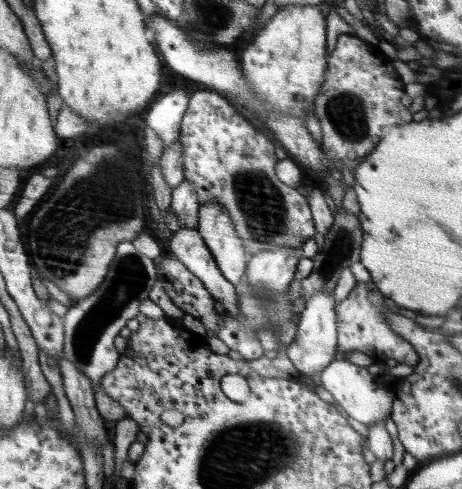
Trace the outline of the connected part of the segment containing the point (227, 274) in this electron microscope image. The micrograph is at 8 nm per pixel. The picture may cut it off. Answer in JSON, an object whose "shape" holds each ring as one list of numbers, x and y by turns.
{"shape":[[200,204,197,229,213,254,222,276,236,286,244,274,248,256,243,241,235,231,234,220,223,204]]}

